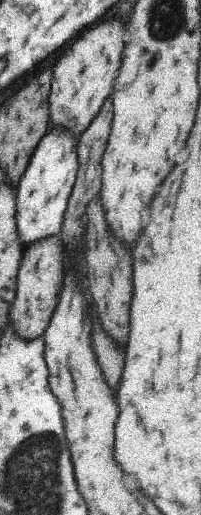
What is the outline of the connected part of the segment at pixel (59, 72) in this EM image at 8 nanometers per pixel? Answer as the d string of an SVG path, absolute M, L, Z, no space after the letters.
M105 20L99 22L91 28L87 28L81 38L73 40L67 48L67 52L63 52L63 56L53 64L52 79L50 80L50 92L48 94L48 117L49 126L61 125L69 129L76 137L79 136L87 125L95 118L101 105L110 96L112 86L118 73L119 60L123 52L123 26L119 24L119 20Z

